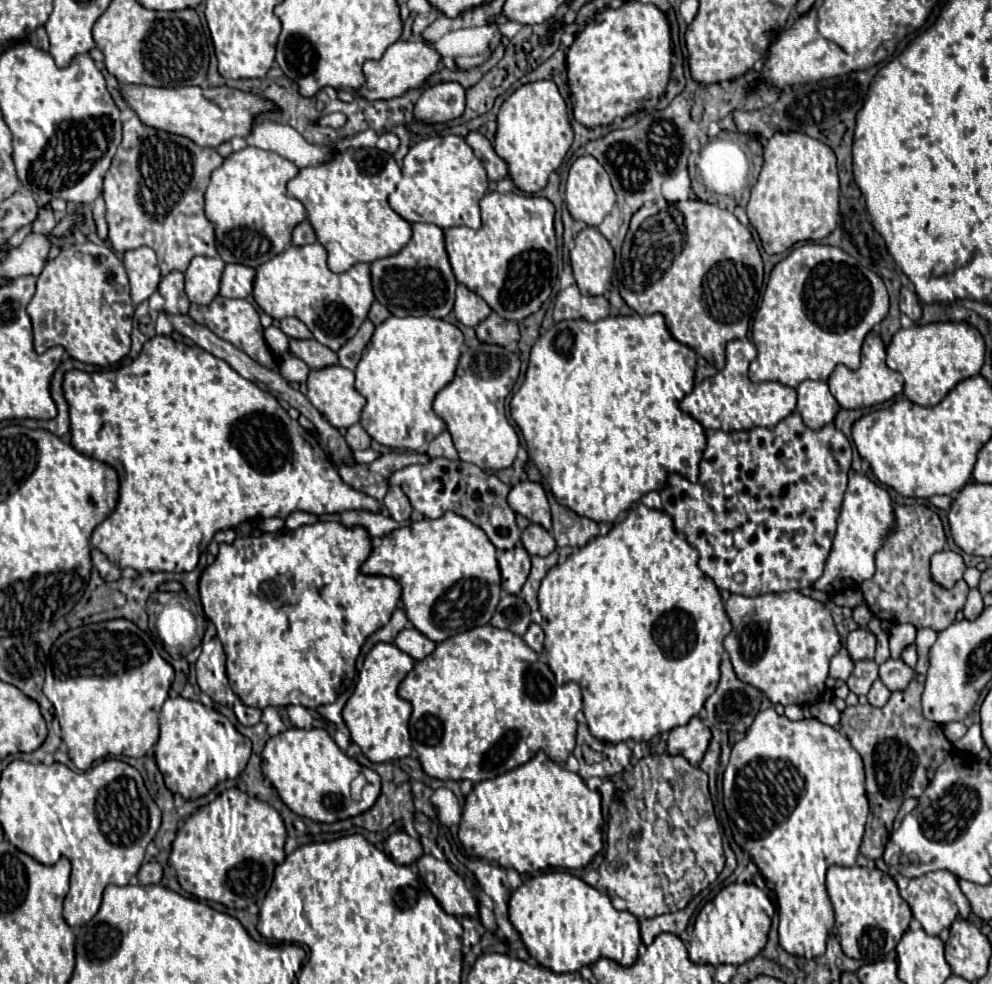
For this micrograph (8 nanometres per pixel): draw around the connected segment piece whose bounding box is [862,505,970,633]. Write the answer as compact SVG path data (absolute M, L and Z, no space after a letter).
M900 505L896 507L898 531L884 539L884 547L876 553L876 573L872 579L862 583L866 605L880 621L890 623L912 623L916 629L932 627L936 633L944 631L964 607L970 587L960 581L954 589L944 589L930 581L930 557L942 551L946 545L944 527L938 515L922 505Z

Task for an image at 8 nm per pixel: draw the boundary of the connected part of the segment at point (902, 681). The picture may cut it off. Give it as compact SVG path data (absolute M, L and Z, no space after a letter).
M888 659L880 665L880 679L890 691L904 691L912 679L916 679L916 671L908 667L902 659Z

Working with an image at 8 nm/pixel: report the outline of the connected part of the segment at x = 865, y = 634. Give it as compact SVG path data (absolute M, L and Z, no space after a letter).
M856 629L848 635L846 639L846 651L852 657L852 661L858 659L870 659L874 661L874 651L876 651L876 637L874 633L866 629Z

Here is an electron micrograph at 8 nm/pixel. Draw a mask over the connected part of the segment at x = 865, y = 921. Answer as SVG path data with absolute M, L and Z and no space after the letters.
M830 867L826 873L826 889L836 913L836 929L842 951L864 963L886 959L896 949L898 939L910 925L912 913L908 903L900 897L894 879L876 867Z

